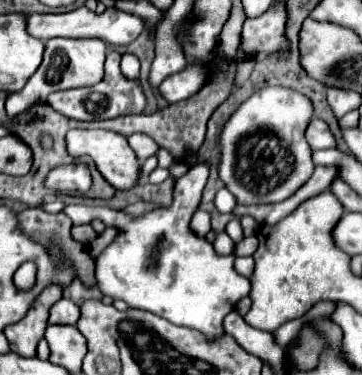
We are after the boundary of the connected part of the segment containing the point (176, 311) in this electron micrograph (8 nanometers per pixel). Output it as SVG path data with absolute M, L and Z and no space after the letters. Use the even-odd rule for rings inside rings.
M198 163L190 171L174 181L174 203L172 207L156 207L140 217L132 217L126 211L116 211L108 207L88 207L88 205L68 205L64 213L72 219L74 225L86 225L94 219L100 219L106 227L116 227L116 239L104 249L96 259L96 283L102 295L126 301L130 307L150 311L174 325L184 325L196 331L202 331L208 339L222 337L222 319L236 307L236 303L248 295L250 281L234 271L234 255L218 255L214 247L204 239L196 237L190 231L190 219L202 199L202 189L208 181L210 165Z

